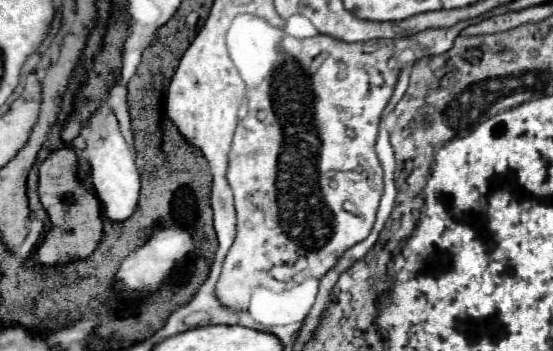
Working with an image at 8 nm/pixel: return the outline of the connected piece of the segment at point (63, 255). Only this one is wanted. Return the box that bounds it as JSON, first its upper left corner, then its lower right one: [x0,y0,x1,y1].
[40,149,102,267]

